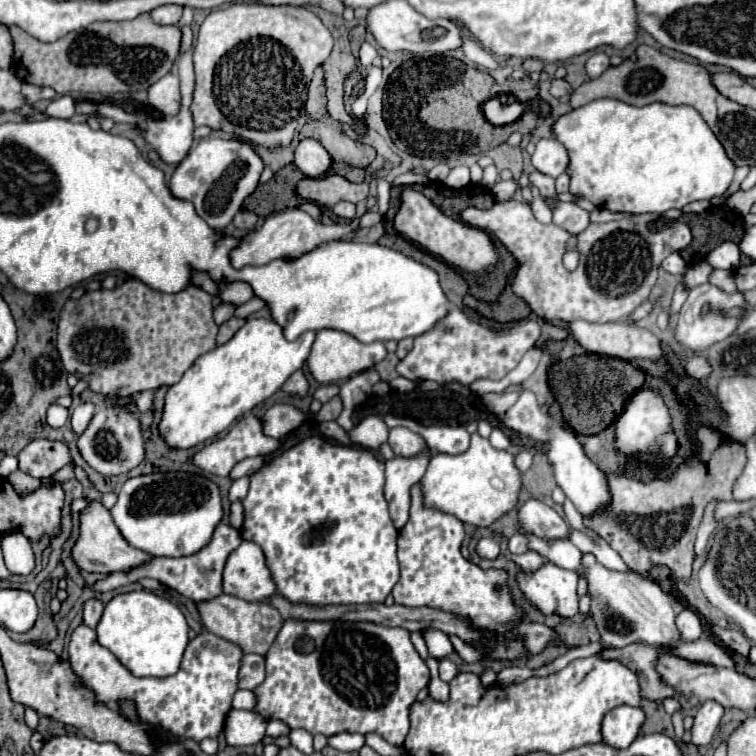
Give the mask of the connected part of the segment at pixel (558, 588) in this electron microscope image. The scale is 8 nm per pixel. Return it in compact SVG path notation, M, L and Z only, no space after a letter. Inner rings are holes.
M546 563L534 575L518 571L518 583L526 599L532 601L542 613L558 613L560 617L574 617L578 613L576 593L578 573Z

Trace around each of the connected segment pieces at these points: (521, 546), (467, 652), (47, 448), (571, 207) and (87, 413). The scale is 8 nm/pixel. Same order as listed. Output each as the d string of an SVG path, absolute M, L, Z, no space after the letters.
M522 533L512 535L512 537L510 537L510 541L508 541L508 549L510 549L510 553L514 553L514 555L526 553L526 551L528 551L528 545L526 545L524 535L522 535Z
M454 635L454 637L450 637L450 641L452 641L456 653L458 653L464 661L468 661L468 663L476 663L476 661L482 659L482 657L478 657L478 653L474 653L474 649L470 649L470 645L466 645L460 637Z
M34 439L22 453L18 455L20 469L32 477L50 477L58 469L70 463L68 447L62 441Z
M560 203L554 209L554 223L570 233L580 233L590 223L590 213L580 209L576 203Z
M80 403L80 405L72 411L72 417L70 417L74 433L80 435L80 433L86 429L86 425L90 423L90 417L92 417L94 413L96 413L96 405L92 405L92 403Z

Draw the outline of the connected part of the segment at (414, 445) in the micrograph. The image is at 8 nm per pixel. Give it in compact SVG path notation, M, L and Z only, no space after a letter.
M406 427L390 429L388 445L394 449L394 453L398 457L418 457L428 449L426 439L414 431L406 429Z

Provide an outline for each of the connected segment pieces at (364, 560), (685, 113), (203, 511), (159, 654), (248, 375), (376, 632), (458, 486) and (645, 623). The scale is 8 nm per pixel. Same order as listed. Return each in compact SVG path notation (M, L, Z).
M308 437L282 451L250 477L250 491L244 503L242 539L260 545L272 581L290 603L312 607L382 603L398 581L396 535L382 493L384 463L368 449L332 445L322 437Z
M596 99L560 115L552 125L552 133L570 155L566 169L570 193L612 213L664 213L668 209L682 209L692 201L712 199L728 189L736 171L722 143L702 121L700 113L688 105L650 103L634 107L618 99Z
M152 473L152 475L140 475L128 479L118 495L116 505L110 509L116 527L124 535L124 539L150 555L164 555L164 557L184 557L198 553L202 547L206 547L212 539L214 529L222 521L224 509L222 509L222 495L214 481L198 475L198 473Z
M142 589L116 595L104 607L96 635L98 643L110 649L136 677L168 677L180 667L182 653L188 645L188 623L184 613L166 597Z
M248 319L228 343L198 357L182 379L168 389L158 425L168 447L192 449L198 443L216 439L238 417L276 393L282 383L304 365L312 341L312 331L302 333L296 341L286 341L276 321Z
M284 621L274 645L268 649L266 653L266 681L262 685L258 685L258 689L254 689L258 703L256 703L256 713L260 713L266 721L268 719L278 719L284 721L288 727L302 727L308 733L322 733L326 737L338 733L338 731L356 731L356 733L380 733L386 741L394 741L394 743L404 743L408 729L410 729L410 707L416 703L418 693L428 685L428 665L426 661L420 657L420 653L416 651L416 647L410 641L410 635L406 629L402 627L384 627L384 625L376 625L376 623L368 623L368 621L360 621L360 623L350 623L350 621L334 621L334 623L320 623L320 621Z
M474 433L466 453L434 455L420 483L424 487L424 503L428 507L456 515L460 521L474 527L490 527L516 507L522 489L522 473L516 467L514 455L510 451L498 451L488 439Z
M584 553L582 557L582 571L588 573L588 593L592 595L592 617L598 625L598 631L602 635L598 645L604 647L626 647L630 643L642 641L648 645L674 645L678 643L678 629L674 625L674 611L670 605L670 595L664 593L660 589L660 585L656 585L654 581L650 581L648 577L640 577L638 573L618 573L618 571L610 571L606 567L602 567L596 557L592 553Z

